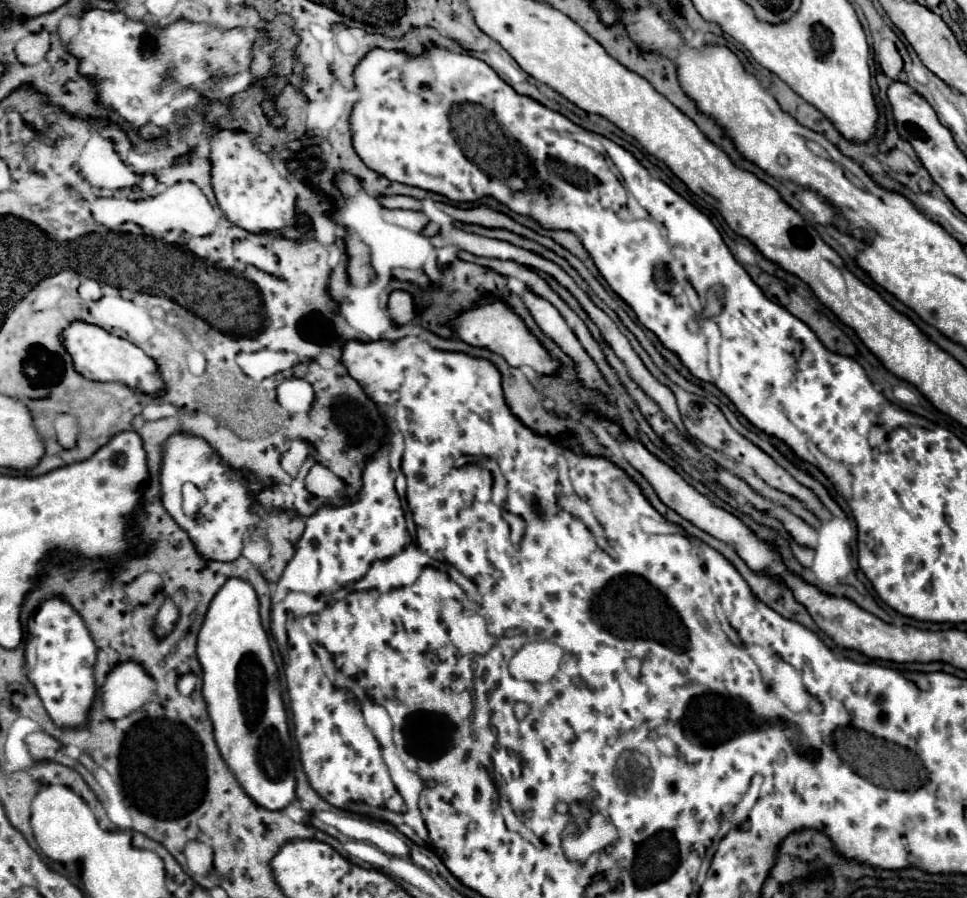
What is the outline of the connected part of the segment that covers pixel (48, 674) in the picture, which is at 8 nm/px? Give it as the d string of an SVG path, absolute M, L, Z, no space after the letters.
M45 599L35 613L35 637L37 665L28 673L27 679L31 679L45 711L57 727L85 727L97 691L93 679L95 643L87 631L87 625L79 619L79 615L75 615L73 607L63 603L63 599Z

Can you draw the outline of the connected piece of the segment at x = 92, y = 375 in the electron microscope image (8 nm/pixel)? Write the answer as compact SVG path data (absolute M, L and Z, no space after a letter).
M71 321L69 327L61 333L61 339L63 339L67 353L73 359L75 371L79 371L79 375L83 375L85 379L119 381L137 391L155 393L155 395L163 391L163 381L159 377L155 361L151 357L147 357L139 347L129 343L127 339L115 337L115 335L107 333L105 329L85 323L85 321Z

